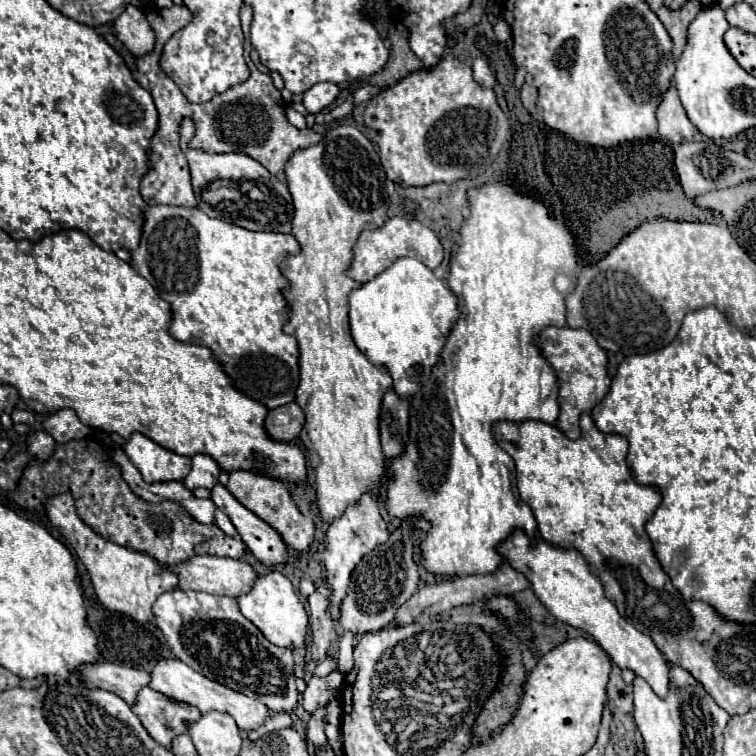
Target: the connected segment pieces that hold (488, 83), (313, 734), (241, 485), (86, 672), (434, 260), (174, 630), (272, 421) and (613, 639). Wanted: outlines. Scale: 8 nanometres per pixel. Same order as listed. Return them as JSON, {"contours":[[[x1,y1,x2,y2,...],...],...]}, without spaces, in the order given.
{"contours":[[[476,59,472,69,474,69,474,81,478,85,482,85,486,89,494,89,496,87,496,77,494,77,494,73,490,71,490,67,488,67,488,63,484,59]],[[318,707,314,713,312,713,312,719,308,723,308,741,312,741,316,747,320,745,326,745,326,735,324,735,324,723,322,723,322,717,324,717,324,707]],[[234,471,230,473,230,479,228,479,228,485,226,489,246,507,250,509,252,513,256,513,260,519,264,519,268,525,272,525,280,535,282,539,286,541,286,545,290,549,296,549,296,551,306,551,312,543,312,537,314,537,314,523,312,519,304,517,298,507,294,505,288,489,284,483,280,481,274,481,274,479,268,479,264,475,256,475,256,473,250,473,250,471]],[[106,661,96,663,96,665,84,665,78,669,78,673,90,685,116,693,128,705,134,705,138,697,138,689,150,685,150,673,128,667,128,665,114,665]],[[392,217,380,229,364,231,360,235,360,239,354,247,354,263,348,269,348,275,352,279,356,279,358,283,372,281,374,277,378,277,378,273,386,271,400,257,414,257,414,259,420,259,426,267,436,269,442,263,442,245,440,245,436,233,430,227,422,225,420,221]],[[174,589,158,597,154,603,154,615,154,623,164,633,174,655,198,673,238,693,258,697,258,701,274,713,292,713,298,707,292,651,268,643,240,613,234,597]],[[294,401,272,409,266,417,266,429,278,441,296,441,304,429,304,423,306,415]],[[514,531,500,545,500,553,514,569,522,571,528,577,534,587,534,593,556,619,588,633,610,655,614,665,618,665,620,669,634,671,654,689,658,697,666,697,666,693,670,691,670,665,662,657,662,651,654,645,654,641,650,641,650,637,646,637,646,633,634,629,634,625,630,625,618,613,616,605,604,595,602,583,590,571,586,559,578,551,564,551,542,539,538,539,536,545,530,547,528,535,522,531]]]}

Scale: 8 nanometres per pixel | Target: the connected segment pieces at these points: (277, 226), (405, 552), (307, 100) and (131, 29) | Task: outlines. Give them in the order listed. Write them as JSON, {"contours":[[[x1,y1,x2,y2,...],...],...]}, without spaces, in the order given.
{"contours":[[[192,149,188,151,188,163,192,173,194,195,198,199,198,209,202,209,208,217,230,221,232,225,250,231,274,231,274,233,292,231,294,207,286,183,280,183,252,157,240,153,210,155]],[[404,527,390,533,390,539,384,545,378,545,372,553,368,553,354,569,348,593,342,601,342,617,340,623,344,631,368,633,380,631,394,621,394,613,414,595,418,585,418,567,412,559,412,541,410,533,402,531]],[[316,83,314,87,310,87,304,93,304,101,302,103,304,103,304,107,310,113,318,113,324,107,328,107,338,97,338,93,340,93,340,89,334,83]],[[128,5,124,13,114,21,114,25,118,39,136,57,144,57,146,53,150,53,150,49,154,49,154,31,150,29,144,13,134,5]]]}

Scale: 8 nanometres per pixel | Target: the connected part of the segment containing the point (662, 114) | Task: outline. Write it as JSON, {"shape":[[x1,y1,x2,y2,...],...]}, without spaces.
{"shape":[[670,81,670,87,666,89,666,93,662,93,656,117,658,117,658,133,666,141,684,141,684,139,690,141,694,137,694,125,690,123,686,111,682,109,674,81]]}

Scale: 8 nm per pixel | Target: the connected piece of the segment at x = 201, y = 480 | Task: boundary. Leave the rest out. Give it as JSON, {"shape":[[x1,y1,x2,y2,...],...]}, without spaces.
{"shape":[[194,455,192,457,192,471,184,479,184,485,190,491,194,491,198,487,212,489,218,483,218,475,220,475,220,467,218,467,218,463,212,457,208,457,208,455]]}

